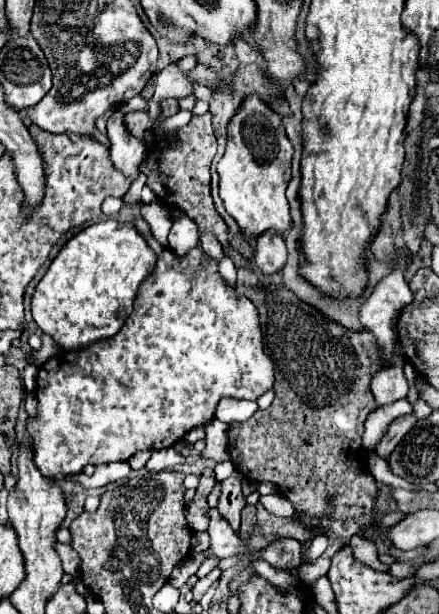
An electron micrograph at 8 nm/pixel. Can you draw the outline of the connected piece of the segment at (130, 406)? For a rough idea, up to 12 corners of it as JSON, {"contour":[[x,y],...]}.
{"contour":[[201,247],[39,367],[45,477],[167,449],[273,387]]}

